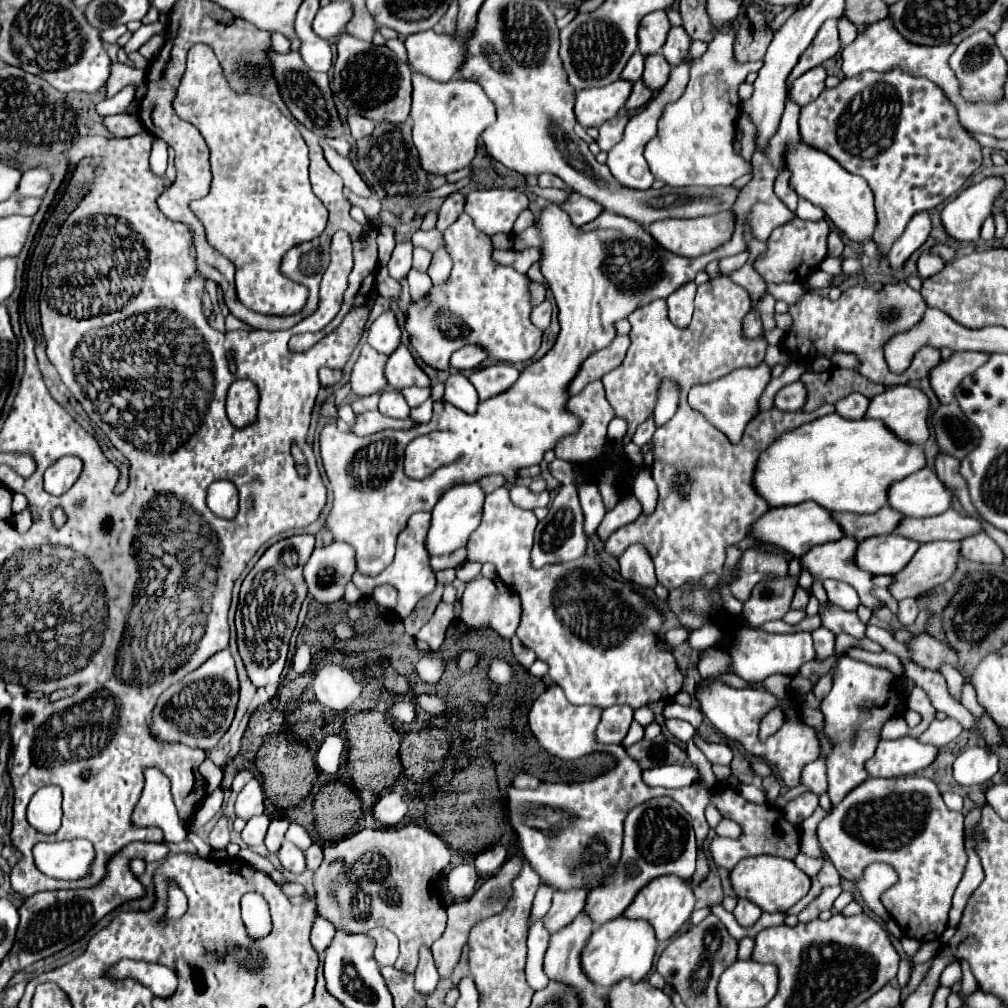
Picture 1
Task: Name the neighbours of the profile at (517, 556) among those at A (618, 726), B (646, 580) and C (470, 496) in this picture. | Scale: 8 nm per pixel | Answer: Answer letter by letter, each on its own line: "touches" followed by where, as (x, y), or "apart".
A: touches (619, 703)
B: touches (633, 583)
C: touches (480, 521)

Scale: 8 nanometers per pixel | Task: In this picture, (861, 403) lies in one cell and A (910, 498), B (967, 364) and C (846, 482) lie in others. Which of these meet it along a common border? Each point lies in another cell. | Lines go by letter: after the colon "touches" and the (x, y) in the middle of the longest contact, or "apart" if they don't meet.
A: apart
B: apart
C: touches (848, 418)

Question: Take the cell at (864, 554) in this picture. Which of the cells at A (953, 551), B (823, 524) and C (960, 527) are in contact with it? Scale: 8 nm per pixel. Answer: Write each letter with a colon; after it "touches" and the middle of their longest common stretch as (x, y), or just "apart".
A: touches (909, 560)
B: apart
C: touches (906, 537)

